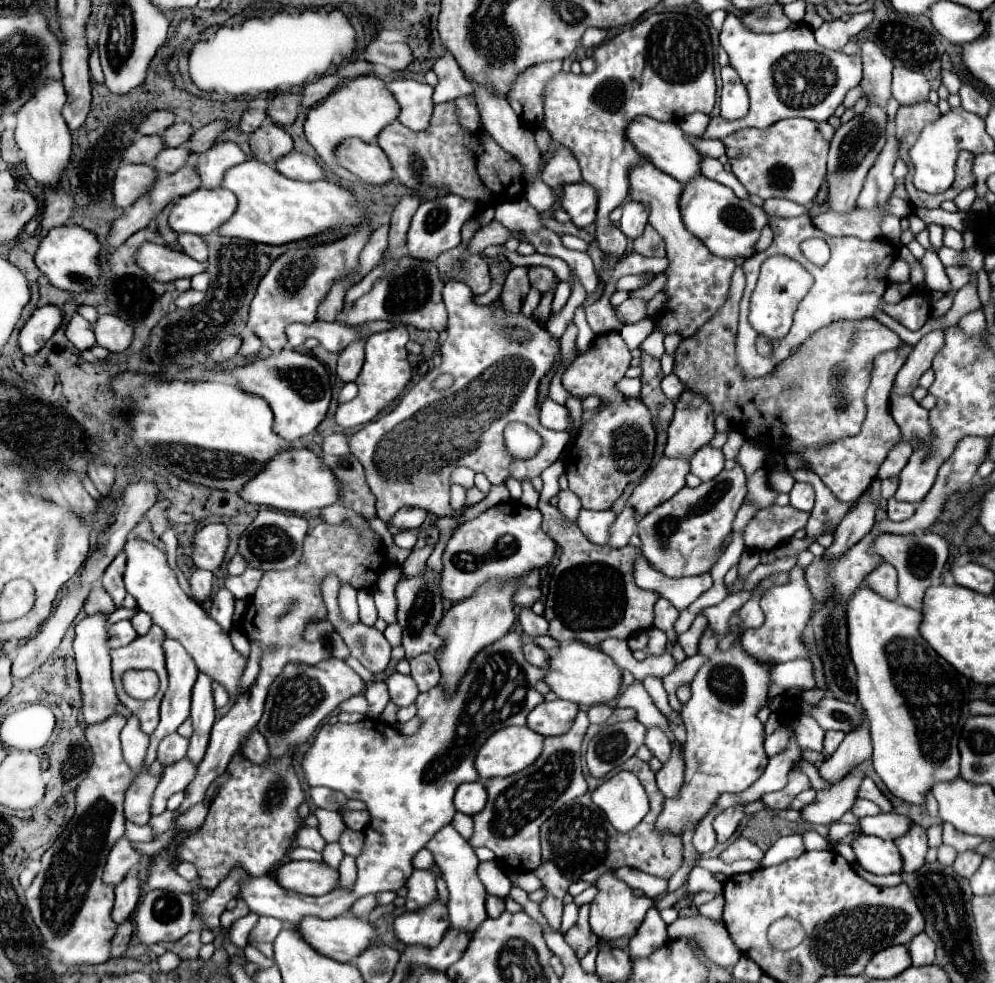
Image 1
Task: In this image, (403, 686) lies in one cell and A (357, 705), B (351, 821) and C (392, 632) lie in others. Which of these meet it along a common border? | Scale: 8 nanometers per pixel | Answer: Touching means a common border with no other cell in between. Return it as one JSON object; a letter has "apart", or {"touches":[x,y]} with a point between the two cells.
{"A":"apart","B":"apart","C":"apart"}

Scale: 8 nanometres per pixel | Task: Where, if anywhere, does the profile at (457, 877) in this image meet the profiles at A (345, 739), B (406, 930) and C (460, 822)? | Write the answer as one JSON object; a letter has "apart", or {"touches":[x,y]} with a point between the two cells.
{"A":{"touches":[436,833]},"B":{"touches":[448,914]},"C":{"touches":[458,831]}}

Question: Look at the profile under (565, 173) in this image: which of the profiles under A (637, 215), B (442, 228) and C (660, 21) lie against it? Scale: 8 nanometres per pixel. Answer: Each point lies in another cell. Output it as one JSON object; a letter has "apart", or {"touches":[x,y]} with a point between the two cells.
{"A":"apart","B":"apart","C":{"touches":[574,156]}}

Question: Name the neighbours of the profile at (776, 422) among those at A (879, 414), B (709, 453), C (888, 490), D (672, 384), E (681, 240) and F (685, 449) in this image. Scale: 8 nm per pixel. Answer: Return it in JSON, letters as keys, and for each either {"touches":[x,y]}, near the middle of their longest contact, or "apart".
{"A":{"touches":[865,404]},"B":"apart","C":"apart","D":{"touches":[679,379]},"E":{"touches":[717,310]},"F":{"touches":[703,396]}}

